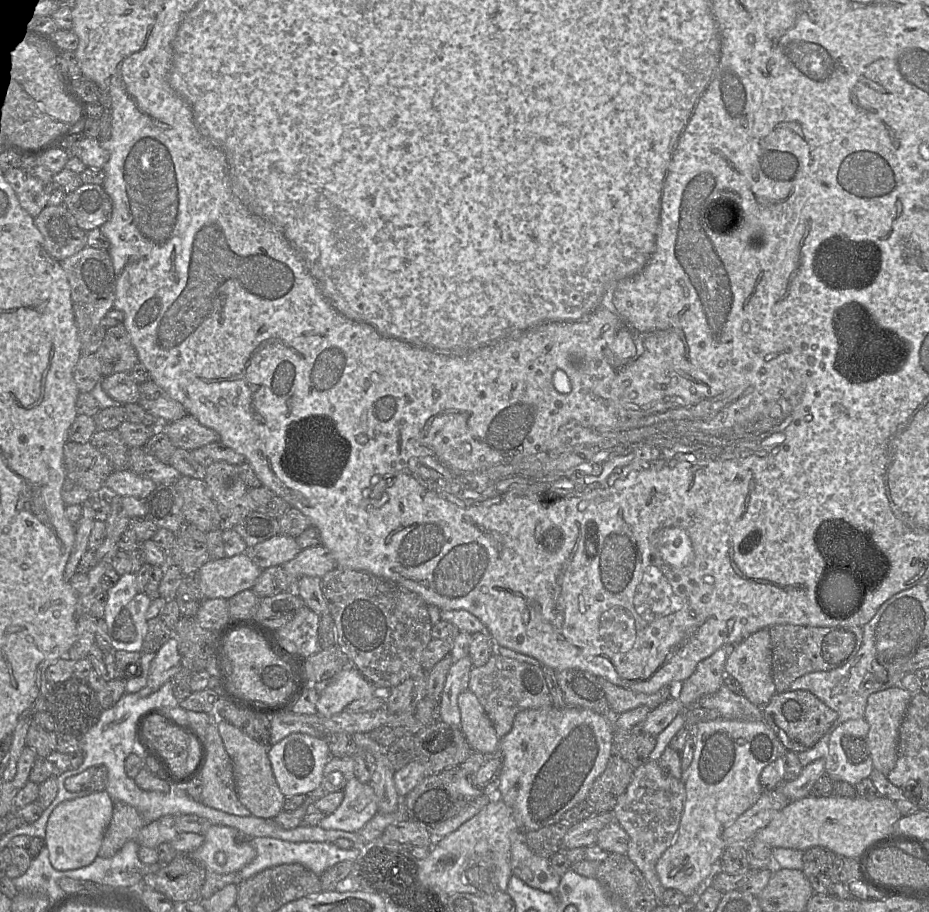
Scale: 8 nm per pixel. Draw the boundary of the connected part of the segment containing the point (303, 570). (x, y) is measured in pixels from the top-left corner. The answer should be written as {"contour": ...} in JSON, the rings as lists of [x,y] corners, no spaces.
{"contour":[[[322,545],[306,548],[282,567],[296,582],[303,576],[322,578],[337,566],[331,553]]]}

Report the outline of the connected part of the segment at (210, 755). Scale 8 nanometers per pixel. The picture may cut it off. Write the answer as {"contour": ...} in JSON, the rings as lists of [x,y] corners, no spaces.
{"contour":[[[216,721],[206,729],[204,759],[196,776],[202,780],[200,801],[211,808],[237,815],[251,816],[251,812],[239,801],[234,780],[232,761],[218,732]]]}

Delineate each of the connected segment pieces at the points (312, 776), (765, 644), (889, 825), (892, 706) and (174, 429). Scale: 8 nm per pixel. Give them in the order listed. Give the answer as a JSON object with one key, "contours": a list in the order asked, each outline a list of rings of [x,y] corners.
{"contours":[[[[292,733],[277,744],[268,747],[268,758],[277,785],[285,797],[309,794],[321,783],[323,769],[330,758],[327,738],[313,737],[304,733]]],[[[768,628],[760,629],[730,648],[725,675],[733,676],[741,685],[742,694],[753,704],[765,707],[776,693],[772,678],[772,652]]],[[[807,795],[791,801],[766,827],[760,829],[752,840],[762,842],[771,848],[801,851],[819,846],[835,855],[857,858],[873,841],[893,832],[894,824],[902,817],[895,802],[880,795],[875,798]]],[[[897,685],[875,692],[867,699],[864,719],[869,724],[869,731],[865,737],[868,754],[872,759],[873,768],[886,776],[895,767],[897,761],[900,726],[911,698],[911,692]]],[[[187,414],[177,421],[160,424],[157,428],[169,437],[176,448],[193,451],[220,440],[215,430],[202,425],[192,415]]]]}

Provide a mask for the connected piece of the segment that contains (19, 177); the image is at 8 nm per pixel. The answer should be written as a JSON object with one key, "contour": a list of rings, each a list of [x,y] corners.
{"contour":[[[24,169],[7,172],[7,180],[18,193],[25,210],[36,218],[48,204],[45,184]]]}

